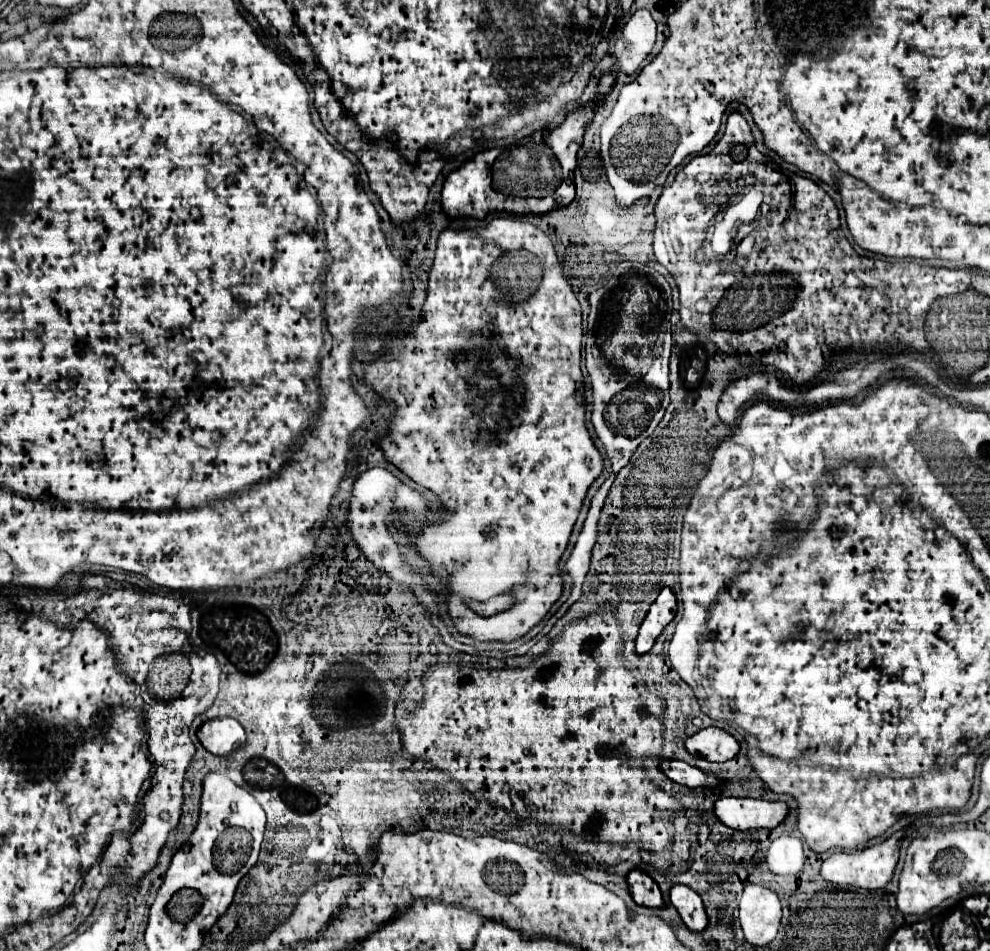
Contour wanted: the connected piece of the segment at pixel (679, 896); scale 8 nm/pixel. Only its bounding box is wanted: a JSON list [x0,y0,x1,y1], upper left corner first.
[671,884,707,932]

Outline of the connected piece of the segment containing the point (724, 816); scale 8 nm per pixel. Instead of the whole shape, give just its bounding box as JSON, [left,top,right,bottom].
[715,798,787,830]

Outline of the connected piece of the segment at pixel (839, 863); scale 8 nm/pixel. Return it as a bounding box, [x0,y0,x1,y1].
[821,832,903,890]

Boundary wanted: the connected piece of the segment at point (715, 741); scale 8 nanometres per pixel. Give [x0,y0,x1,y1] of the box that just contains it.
[685,728,739,762]

